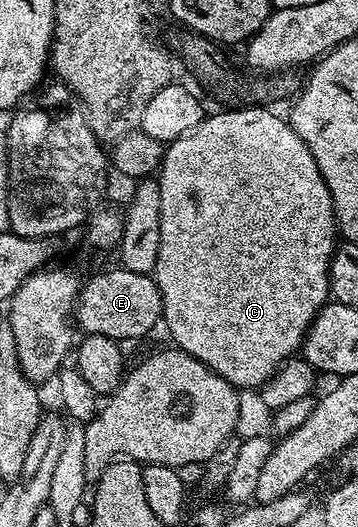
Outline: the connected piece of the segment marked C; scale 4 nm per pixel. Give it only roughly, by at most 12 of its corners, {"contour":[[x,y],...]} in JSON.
{"contour":[[263,107],[166,144],[172,344],[262,388],[331,295],[335,206]]}

